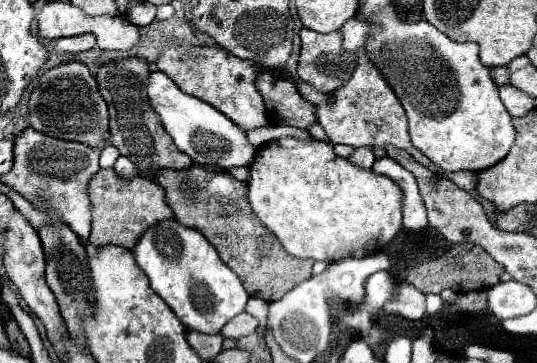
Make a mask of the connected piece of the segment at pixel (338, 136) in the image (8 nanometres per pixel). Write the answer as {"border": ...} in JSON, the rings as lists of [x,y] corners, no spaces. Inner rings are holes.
{"border":[[[349,19],[341,27],[341,31],[343,31],[343,47],[349,53],[355,55],[357,67],[355,67],[355,73],[349,79],[349,83],[345,83],[341,89],[337,89],[333,93],[333,103],[317,107],[317,121],[325,129],[329,141],[331,143],[345,143],[345,145],[351,145],[355,149],[359,147],[373,147],[373,145],[375,147],[393,145],[393,147],[399,147],[399,149],[407,151],[418,163],[434,173],[442,174],[441,169],[433,165],[409,141],[407,115],[405,115],[399,99],[395,97],[393,89],[389,89],[389,85],[383,81],[383,77],[375,69],[375,65],[363,53],[363,45],[365,45],[365,39],[367,39],[369,25],[365,21],[359,21],[359,19]]]}

